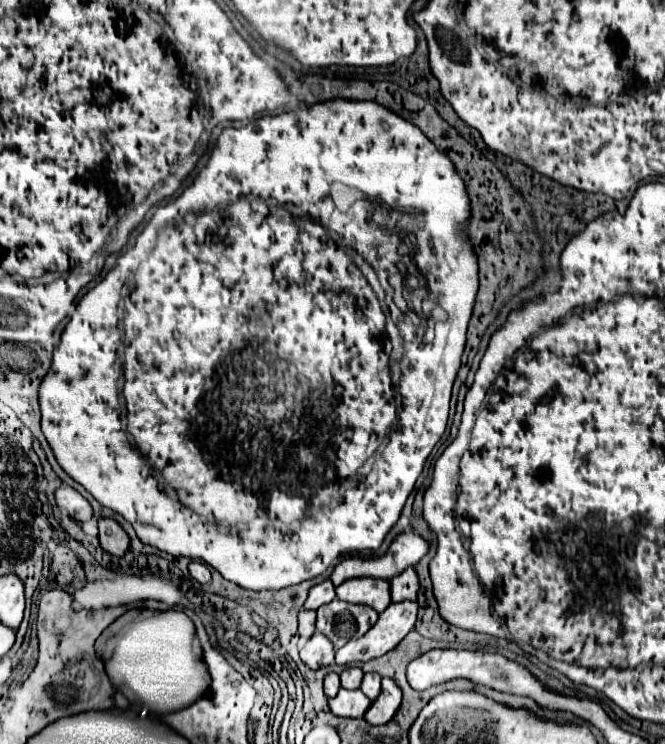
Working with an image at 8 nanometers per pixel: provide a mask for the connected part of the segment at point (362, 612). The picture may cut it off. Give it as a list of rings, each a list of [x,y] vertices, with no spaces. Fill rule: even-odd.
[[[334,599],[320,607],[316,629],[326,635],[336,649],[346,645],[350,639],[360,639],[378,619],[378,613],[366,605],[350,605]]]

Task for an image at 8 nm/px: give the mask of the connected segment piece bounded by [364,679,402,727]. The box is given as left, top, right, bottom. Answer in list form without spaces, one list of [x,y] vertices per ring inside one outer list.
[[[382,679],[382,691],[378,695],[378,699],[370,705],[370,709],[366,711],[364,719],[378,727],[378,725],[386,725],[394,713],[400,707],[400,699],[402,699],[402,691],[400,687],[392,681],[392,679]]]

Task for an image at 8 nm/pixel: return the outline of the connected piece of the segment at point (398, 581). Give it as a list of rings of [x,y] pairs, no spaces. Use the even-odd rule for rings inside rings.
[[[408,567],[404,573],[396,575],[390,579],[390,593],[392,593],[392,603],[400,603],[400,601],[416,601],[420,583],[418,583],[418,575],[414,571],[414,567]]]

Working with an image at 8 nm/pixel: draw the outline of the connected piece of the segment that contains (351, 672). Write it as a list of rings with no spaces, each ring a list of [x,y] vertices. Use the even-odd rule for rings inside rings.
[[[346,667],[340,673],[340,681],[344,689],[360,689],[360,681],[364,677],[364,671],[360,667]]]

